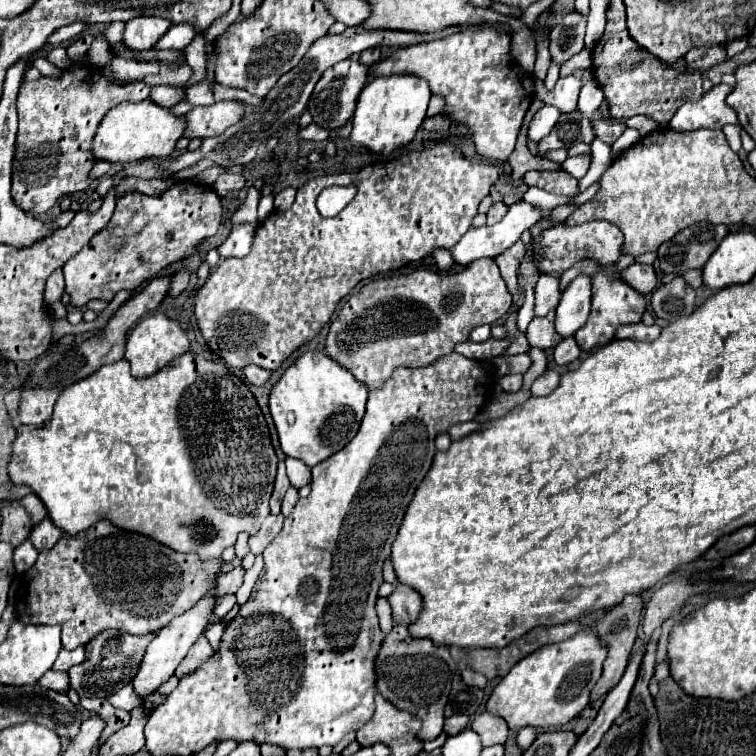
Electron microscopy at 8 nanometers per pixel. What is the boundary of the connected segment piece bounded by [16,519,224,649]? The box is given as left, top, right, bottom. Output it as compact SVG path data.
M98 521L86 531L78 535L62 535L52 549L46 549L38 555L36 563L24 573L24 589L20 595L20 603L16 611L24 623L46 623L46 625L60 625L62 627L62 645L64 649L76 649L78 645L90 643L94 635L100 635L104 629L120 629L130 635L150 635L156 633L160 627L172 621L172 617L184 613L192 607L208 589L208 577L218 573L222 559L202 561L198 555L184 555L176 553L162 543L132 531L124 531L110 521Z

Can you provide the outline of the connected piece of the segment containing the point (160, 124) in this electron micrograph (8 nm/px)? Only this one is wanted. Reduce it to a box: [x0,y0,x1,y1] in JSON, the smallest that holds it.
[90,99,184,165]

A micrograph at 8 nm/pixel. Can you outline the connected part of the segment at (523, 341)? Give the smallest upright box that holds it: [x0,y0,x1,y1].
[504,310,530,355]

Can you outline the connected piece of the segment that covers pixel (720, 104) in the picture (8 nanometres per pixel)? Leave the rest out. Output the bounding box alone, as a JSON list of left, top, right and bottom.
[672,85,738,131]

